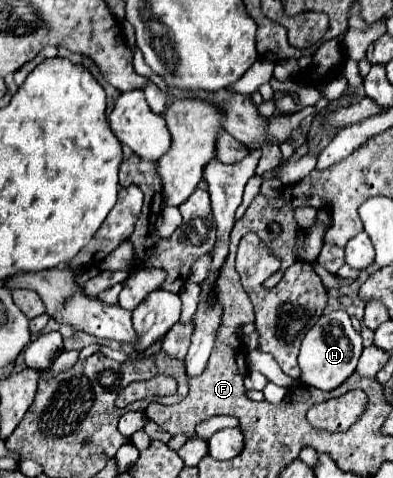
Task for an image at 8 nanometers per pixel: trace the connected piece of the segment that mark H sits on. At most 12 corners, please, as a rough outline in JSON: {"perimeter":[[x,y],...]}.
{"perimeter":[[346,310],[318,318],[300,344],[302,382],[334,390],[362,338]]}

